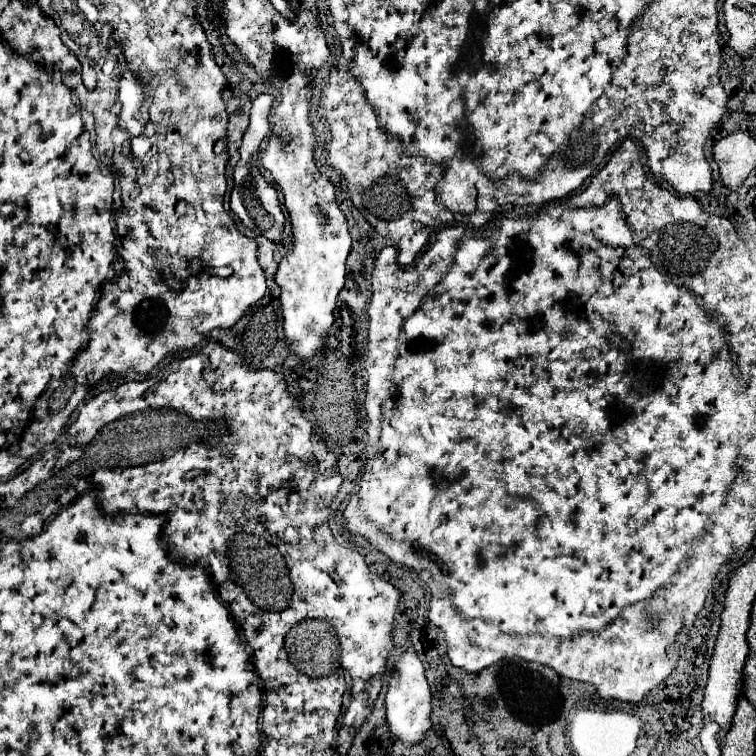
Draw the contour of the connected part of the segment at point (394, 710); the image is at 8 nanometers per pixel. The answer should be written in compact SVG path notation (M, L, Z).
M406 647L404 655L400 657L400 661L396 661L394 671L388 677L388 693L386 693L386 715L388 715L388 725L390 731L406 745L416 745L420 741L424 741L426 733L432 727L430 721L430 713L432 713L432 695L430 695L430 687L424 675L424 667L414 651L414 647Z

